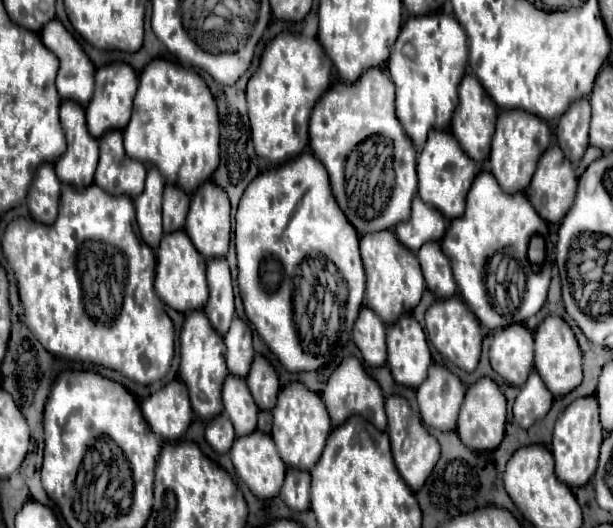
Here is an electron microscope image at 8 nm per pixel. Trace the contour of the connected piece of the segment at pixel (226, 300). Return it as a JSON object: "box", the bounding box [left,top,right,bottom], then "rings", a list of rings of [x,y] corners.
{"box":[203,258,235,336],"rings":[[[225,258],[207,260],[207,284],[209,284],[211,296],[203,312],[207,314],[215,332],[225,336],[231,326],[231,320],[235,318],[233,282],[231,282],[229,264]]]}

